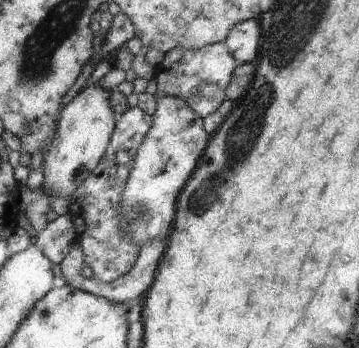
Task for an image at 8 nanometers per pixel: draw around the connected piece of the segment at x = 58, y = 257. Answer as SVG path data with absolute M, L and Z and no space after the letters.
M64 215L49 222L47 227L36 233L34 238L37 247L42 248L45 255L59 266L69 255L75 237L77 237L77 231L70 215Z

